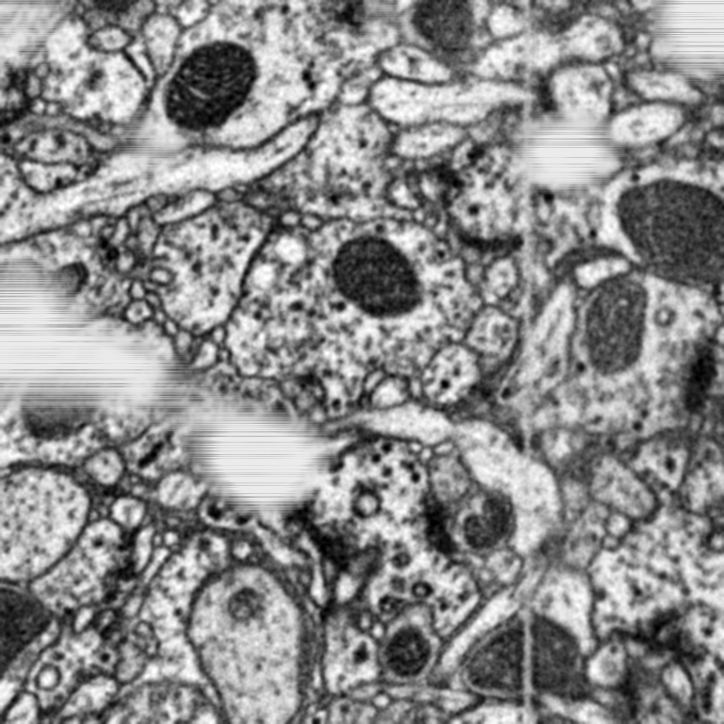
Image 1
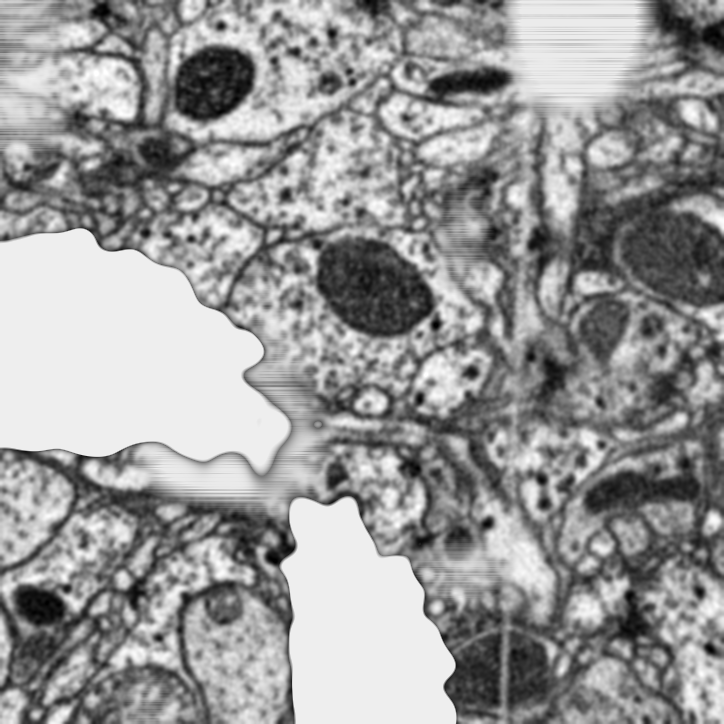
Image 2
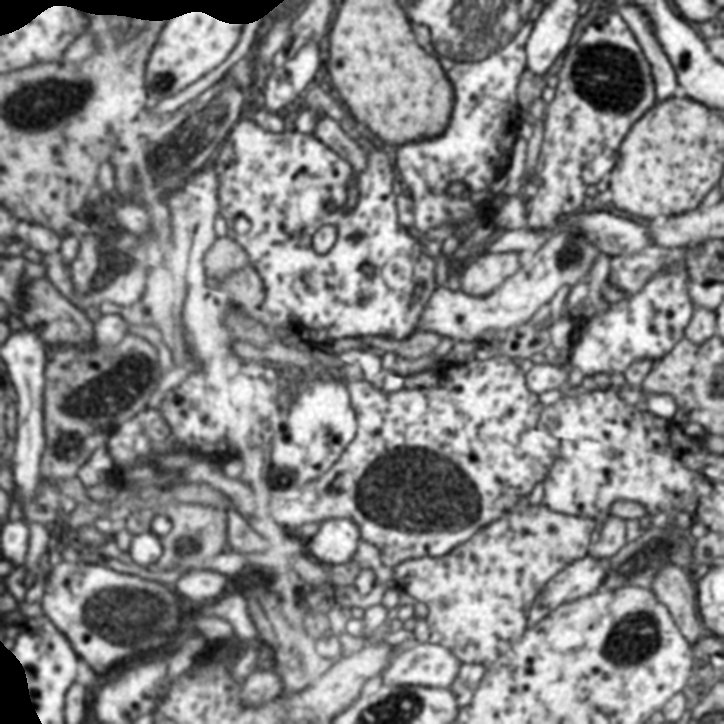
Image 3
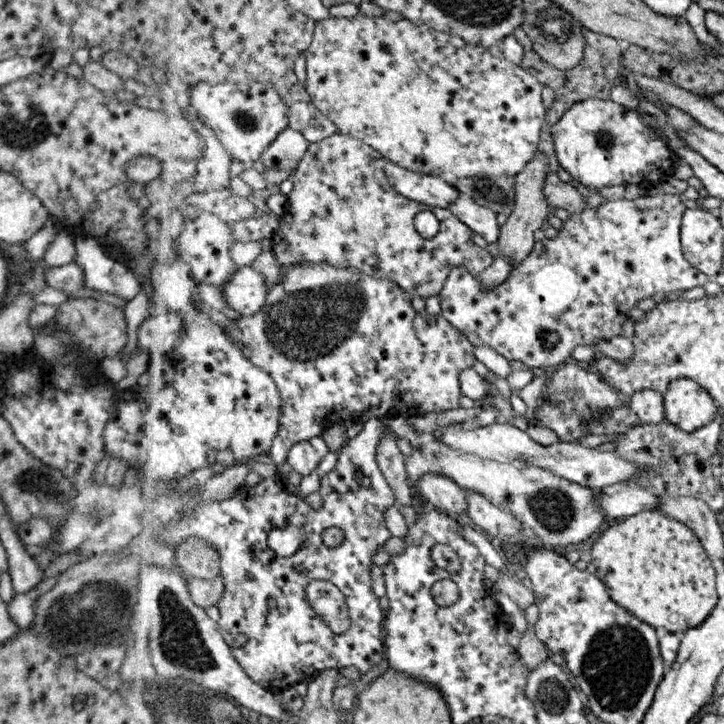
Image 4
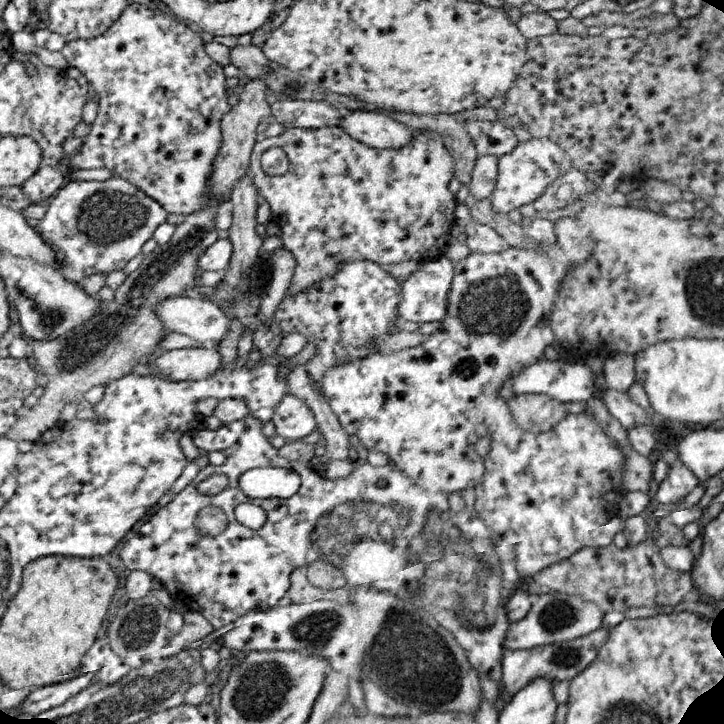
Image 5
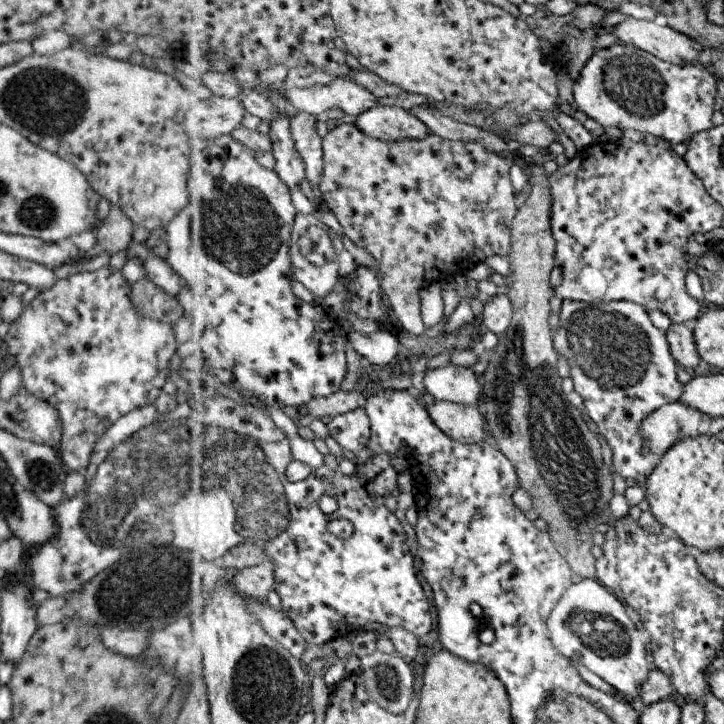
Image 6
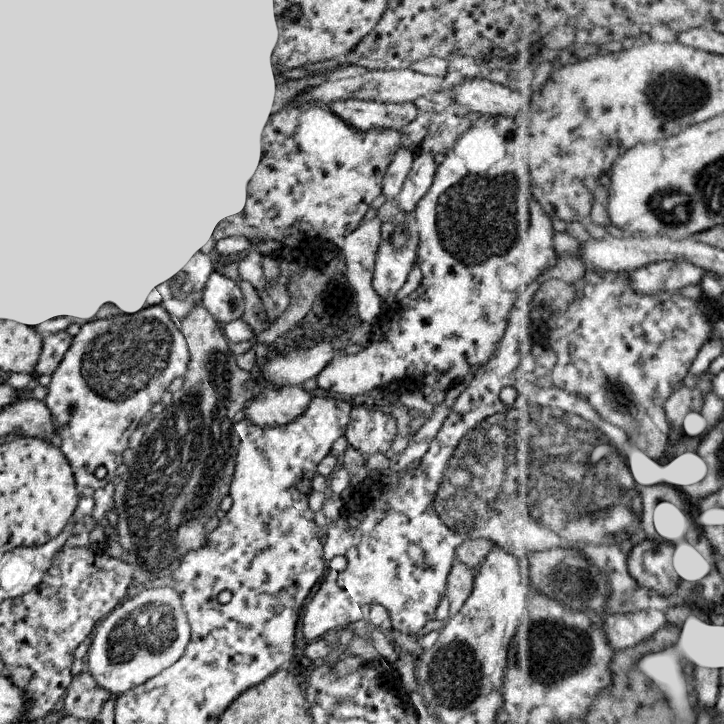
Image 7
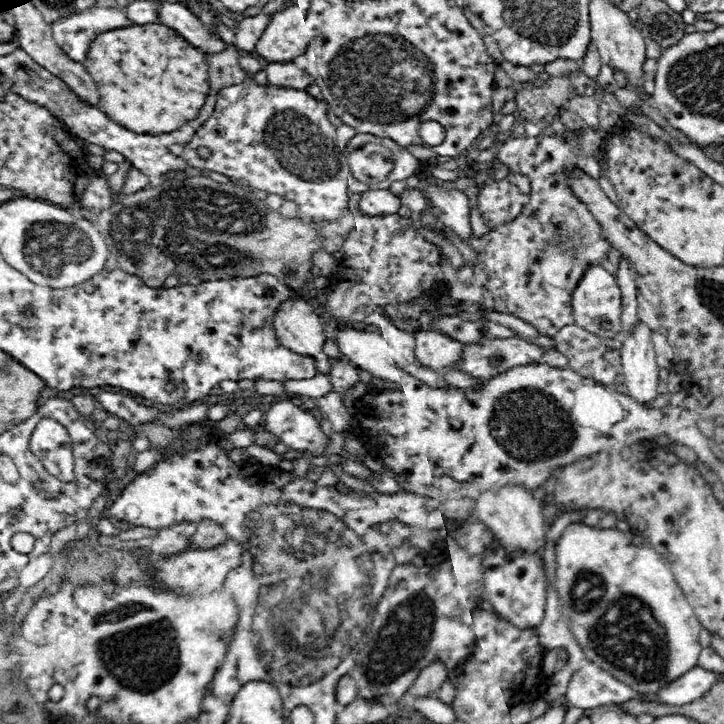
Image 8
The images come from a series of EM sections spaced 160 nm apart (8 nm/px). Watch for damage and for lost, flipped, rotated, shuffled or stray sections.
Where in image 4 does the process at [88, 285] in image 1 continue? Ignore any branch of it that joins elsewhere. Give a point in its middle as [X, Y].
[692, 339]

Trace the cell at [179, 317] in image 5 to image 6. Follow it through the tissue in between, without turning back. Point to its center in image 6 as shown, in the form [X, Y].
[460, 385]

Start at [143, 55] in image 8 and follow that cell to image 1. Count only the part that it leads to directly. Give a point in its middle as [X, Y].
[22, 525]

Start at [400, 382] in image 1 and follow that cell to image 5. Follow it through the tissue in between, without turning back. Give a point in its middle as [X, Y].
[291, 418]

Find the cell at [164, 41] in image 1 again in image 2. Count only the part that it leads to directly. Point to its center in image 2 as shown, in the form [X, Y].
[152, 64]

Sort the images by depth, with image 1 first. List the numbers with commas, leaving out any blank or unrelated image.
1, 2, 3, 4, 5, 6, 7, 8

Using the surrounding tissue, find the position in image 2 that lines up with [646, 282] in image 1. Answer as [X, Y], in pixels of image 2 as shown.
[640, 302]

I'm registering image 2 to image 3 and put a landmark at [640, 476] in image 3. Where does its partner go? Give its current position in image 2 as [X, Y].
[152, 233]

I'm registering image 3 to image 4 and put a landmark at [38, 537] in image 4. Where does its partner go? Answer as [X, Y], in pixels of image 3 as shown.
[103, 341]

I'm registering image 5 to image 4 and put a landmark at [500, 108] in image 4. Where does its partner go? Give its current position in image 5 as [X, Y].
[328, 15]

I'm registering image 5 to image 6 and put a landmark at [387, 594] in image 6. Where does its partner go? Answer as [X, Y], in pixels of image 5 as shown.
[180, 549]

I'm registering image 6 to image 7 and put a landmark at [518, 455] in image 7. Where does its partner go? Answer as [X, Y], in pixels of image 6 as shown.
[201, 463]

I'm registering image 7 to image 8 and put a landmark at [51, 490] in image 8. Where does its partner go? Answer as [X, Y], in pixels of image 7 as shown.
[381, 705]

